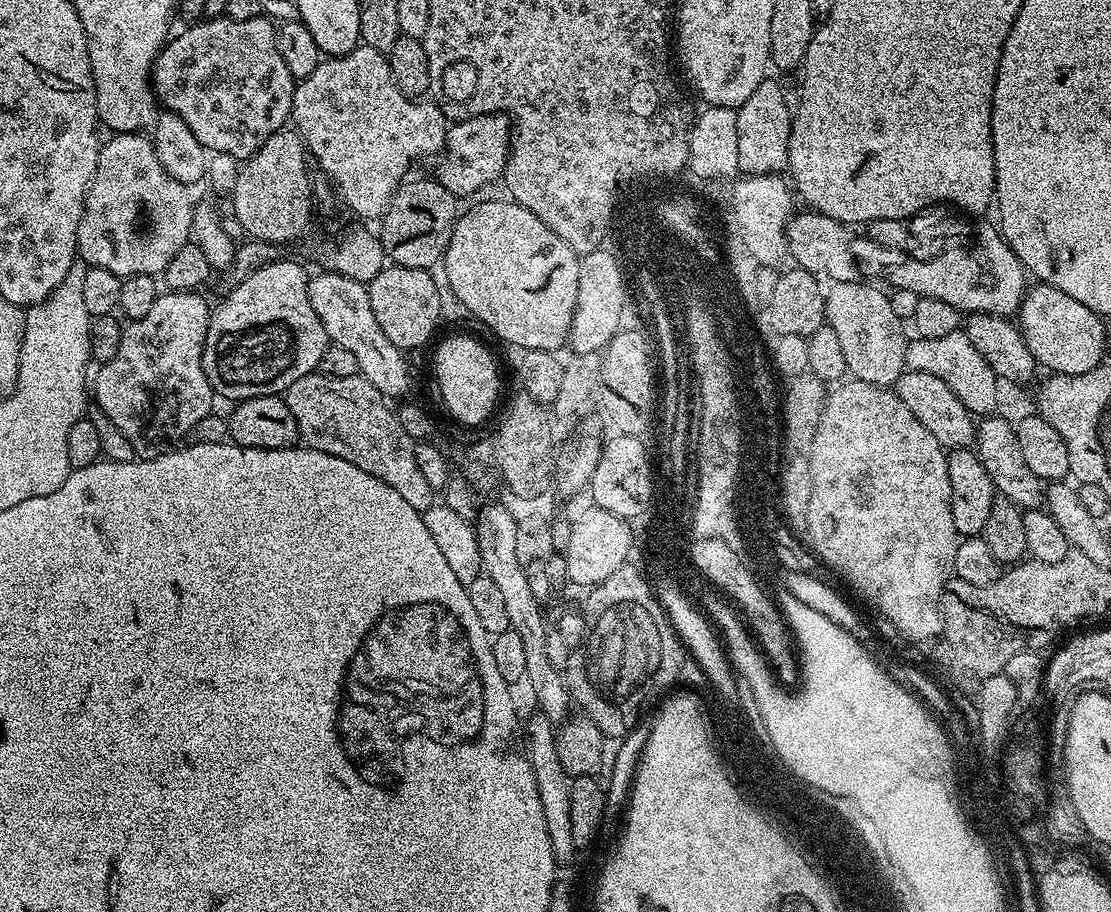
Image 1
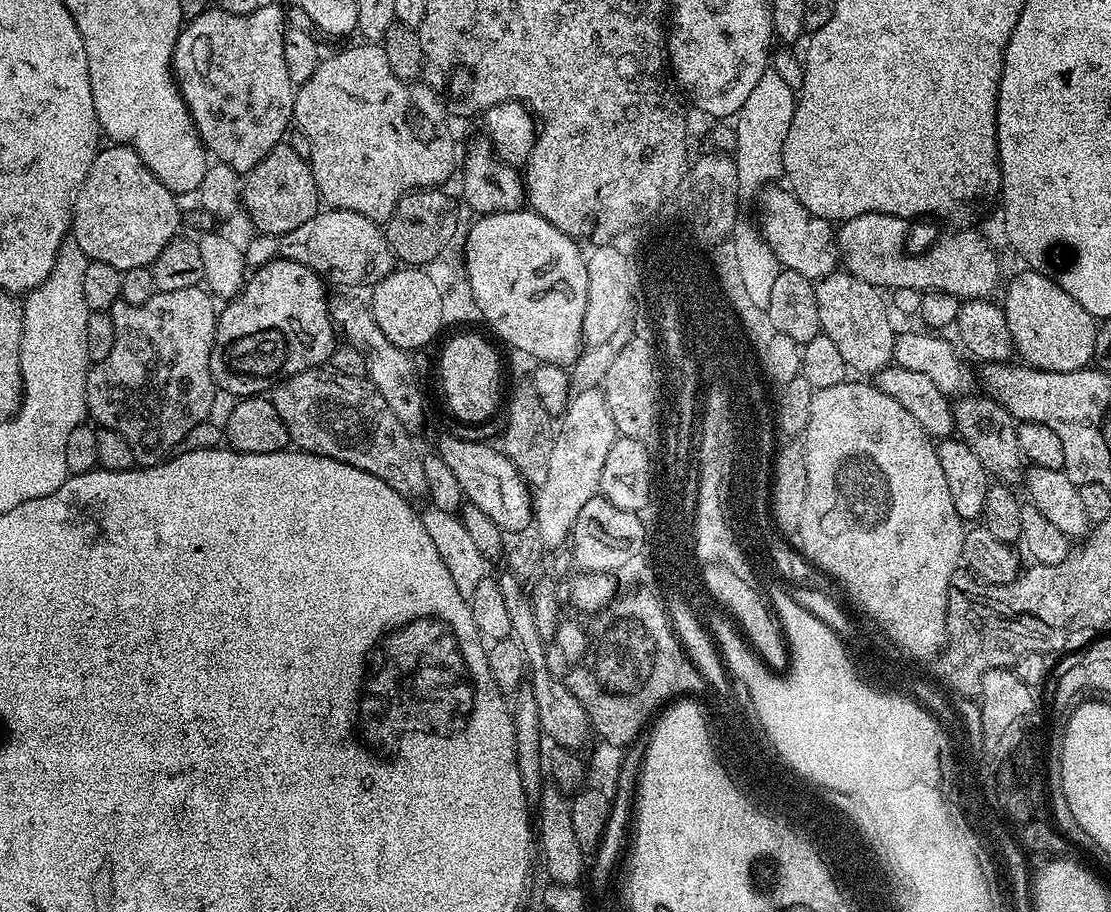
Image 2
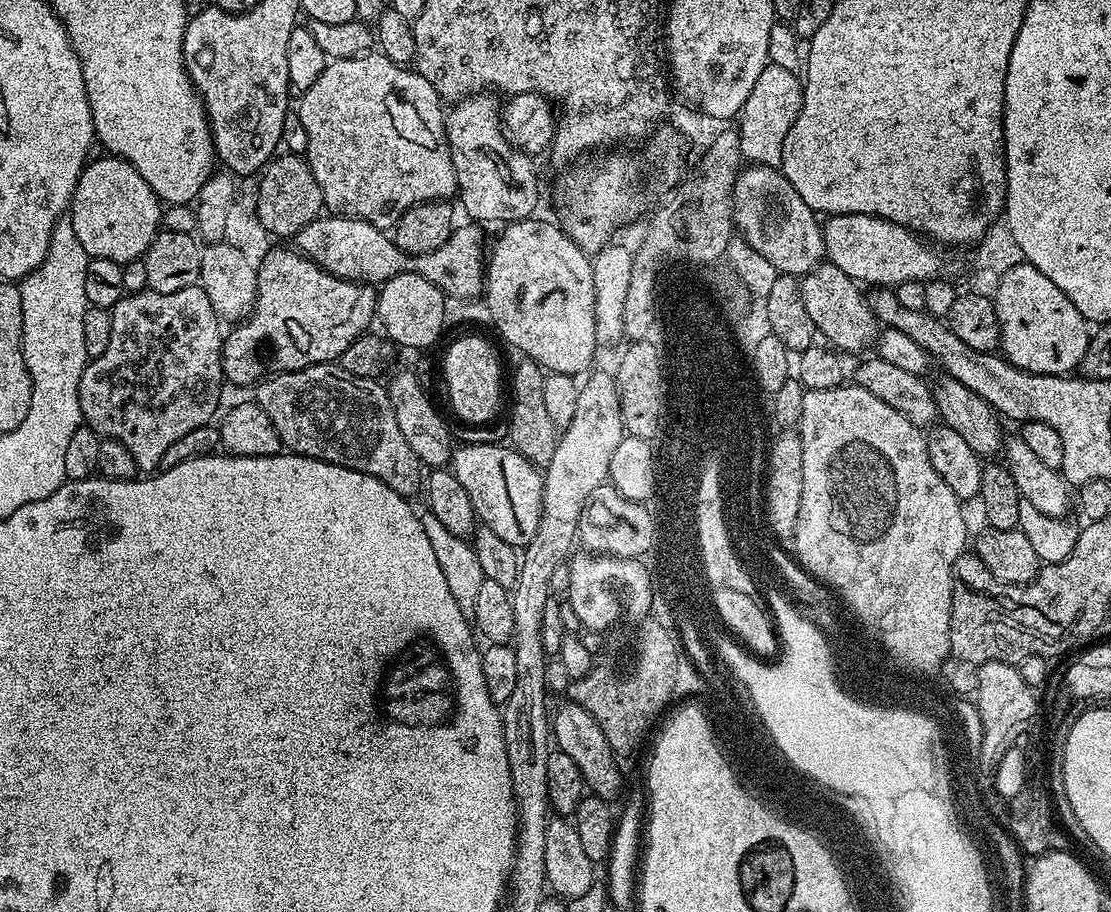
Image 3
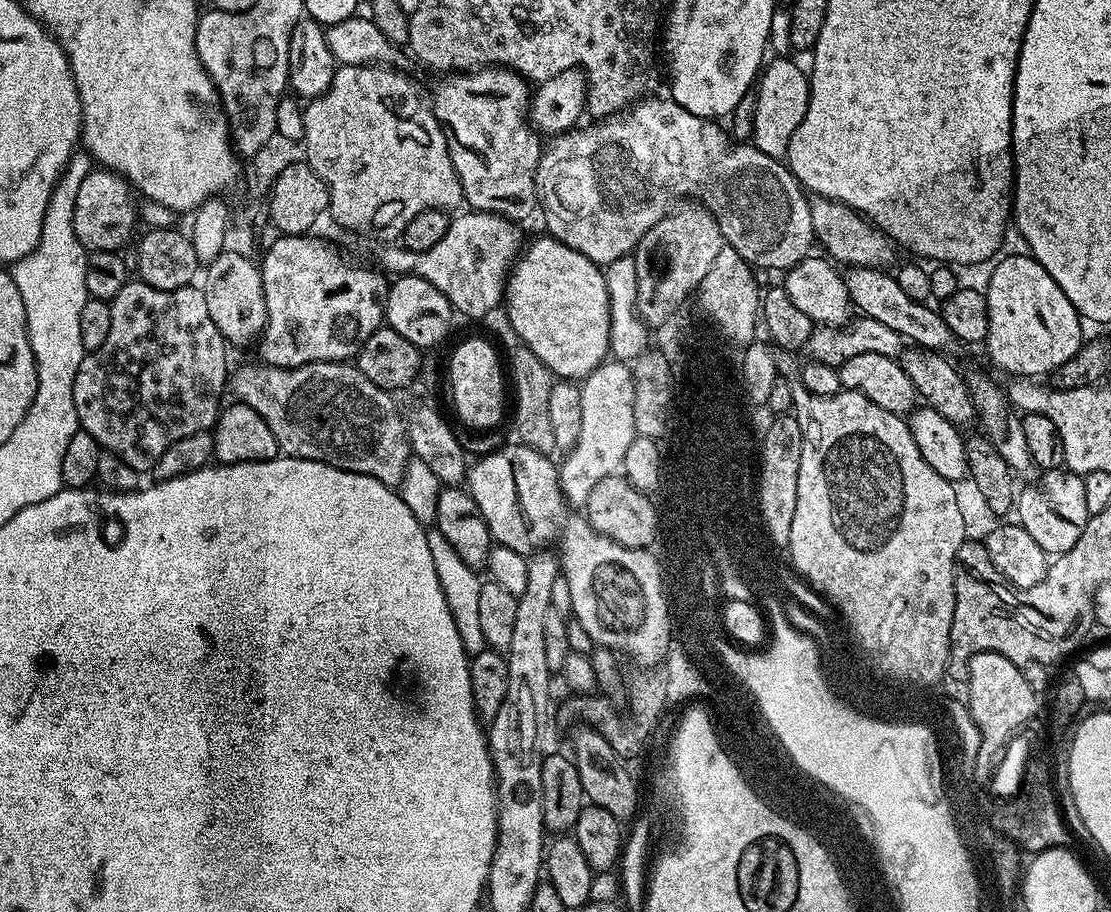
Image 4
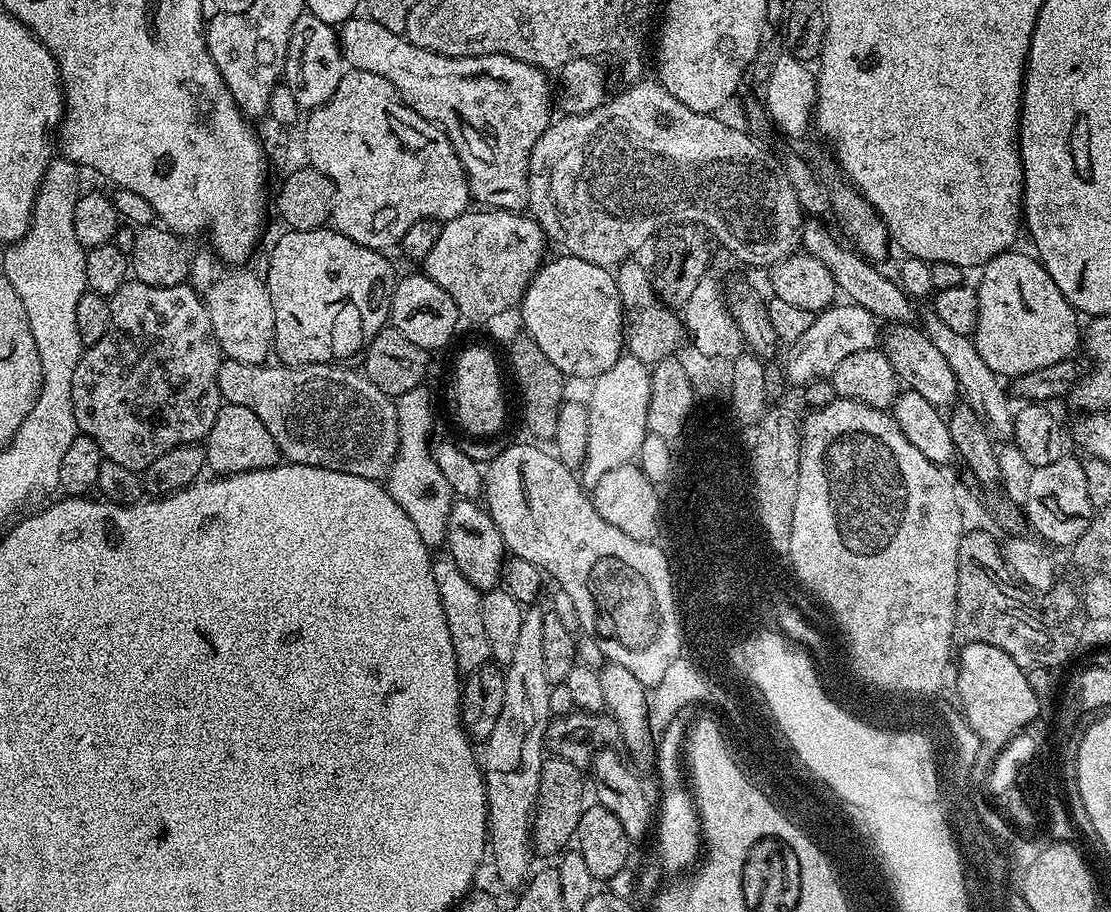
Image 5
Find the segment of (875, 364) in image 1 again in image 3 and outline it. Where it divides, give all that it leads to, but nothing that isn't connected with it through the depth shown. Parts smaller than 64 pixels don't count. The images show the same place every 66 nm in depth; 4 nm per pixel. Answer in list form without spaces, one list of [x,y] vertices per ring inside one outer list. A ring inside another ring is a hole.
[[[821,262],[812,272],[803,275],[800,280],[800,289],[802,302],[806,305],[810,319],[814,321],[817,333],[833,349],[847,354],[847,352],[860,352],[863,348],[870,347],[871,344],[873,347],[878,336],[878,321],[872,312],[869,297],[860,293],[862,288],[857,281],[842,274],[838,266]]]

